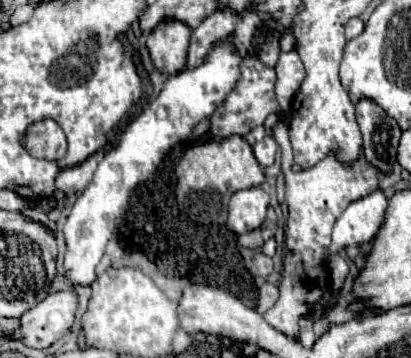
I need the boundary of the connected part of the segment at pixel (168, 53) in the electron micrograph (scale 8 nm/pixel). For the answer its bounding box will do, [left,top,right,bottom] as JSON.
[146,19,192,75]

